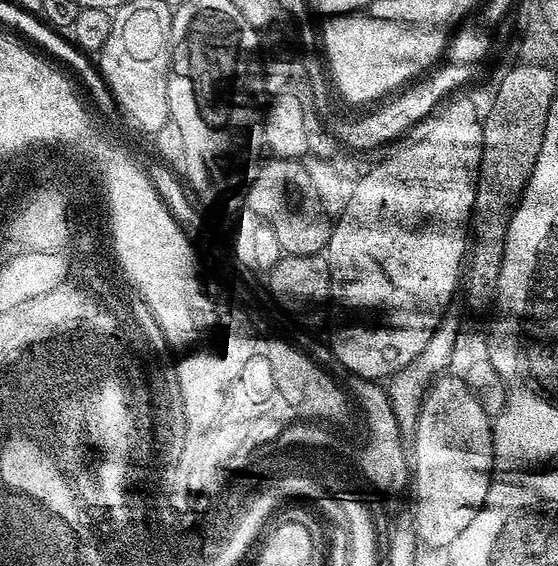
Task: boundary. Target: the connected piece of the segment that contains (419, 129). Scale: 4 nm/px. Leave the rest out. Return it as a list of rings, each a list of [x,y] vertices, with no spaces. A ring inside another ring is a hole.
[[[449,99],[436,108],[431,115],[425,117],[414,125],[408,132],[395,141],[387,149],[384,160],[380,160],[364,177],[357,179],[353,186],[353,194],[346,208],[335,217],[332,237],[328,239],[326,259],[330,265],[330,280],[334,285],[334,296],[340,299],[344,308],[352,312],[360,312],[364,320],[372,319],[376,324],[340,324],[336,333],[330,339],[330,347],[335,359],[340,359],[344,368],[349,368],[352,376],[365,376],[368,380],[383,381],[391,378],[398,370],[407,366],[422,352],[426,342],[430,342],[432,331],[440,325],[449,311],[448,303],[452,295],[458,292],[462,284],[462,269],[466,264],[466,253],[470,248],[470,221],[472,218],[472,207],[476,197],[476,175],[480,172],[480,159],[484,153],[484,126],[482,116],[476,113],[476,108],[468,100]]]

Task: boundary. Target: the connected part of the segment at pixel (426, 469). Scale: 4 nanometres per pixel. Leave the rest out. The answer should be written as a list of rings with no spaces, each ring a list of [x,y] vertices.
[[[437,375],[424,395],[414,433],[416,441],[412,448],[410,444],[410,456],[414,461],[414,488],[416,484],[414,517],[417,538],[421,545],[445,549],[454,542],[454,538],[458,538],[458,534],[462,534],[462,530],[466,530],[466,526],[470,526],[474,514],[488,499],[488,487],[492,481],[492,420],[489,409],[480,405],[481,397],[469,388],[463,378],[448,375]]]

